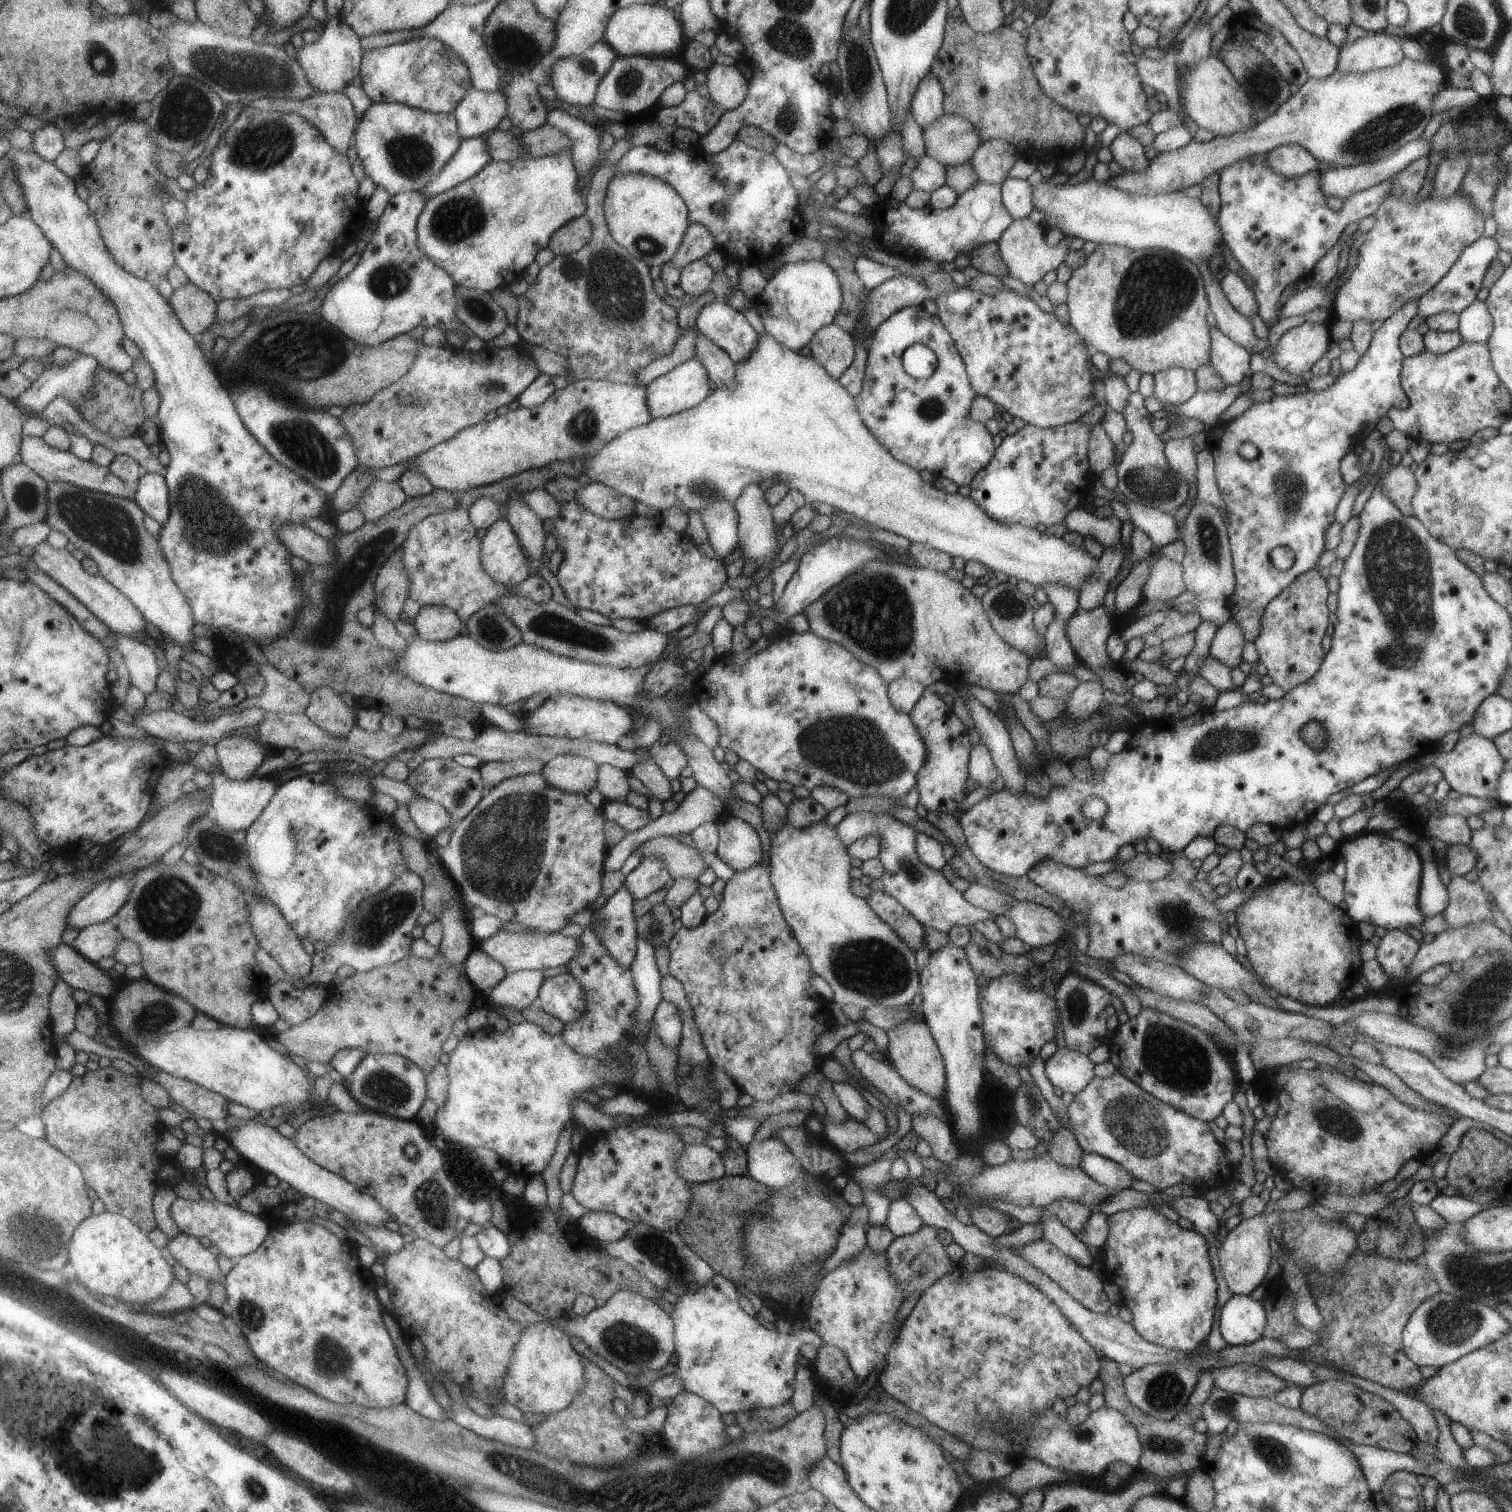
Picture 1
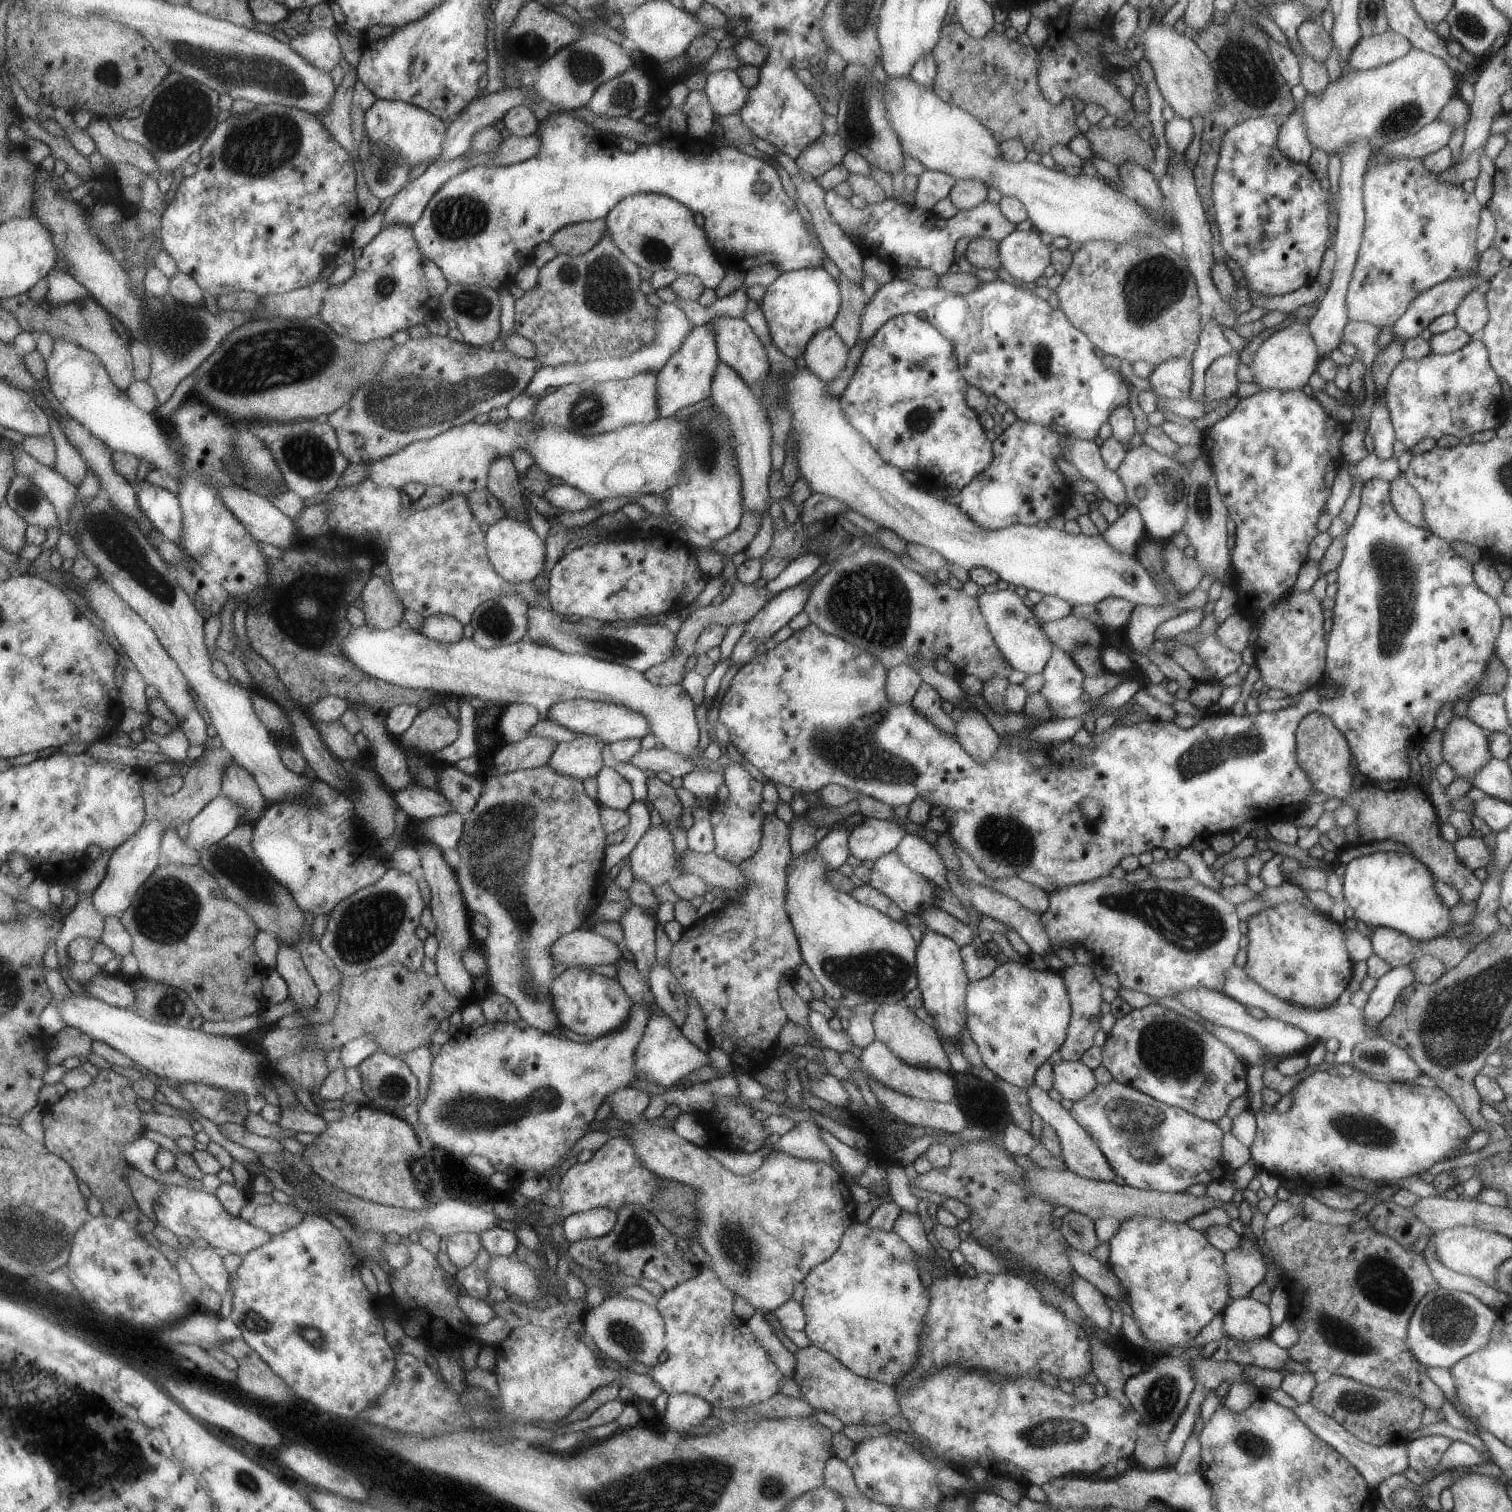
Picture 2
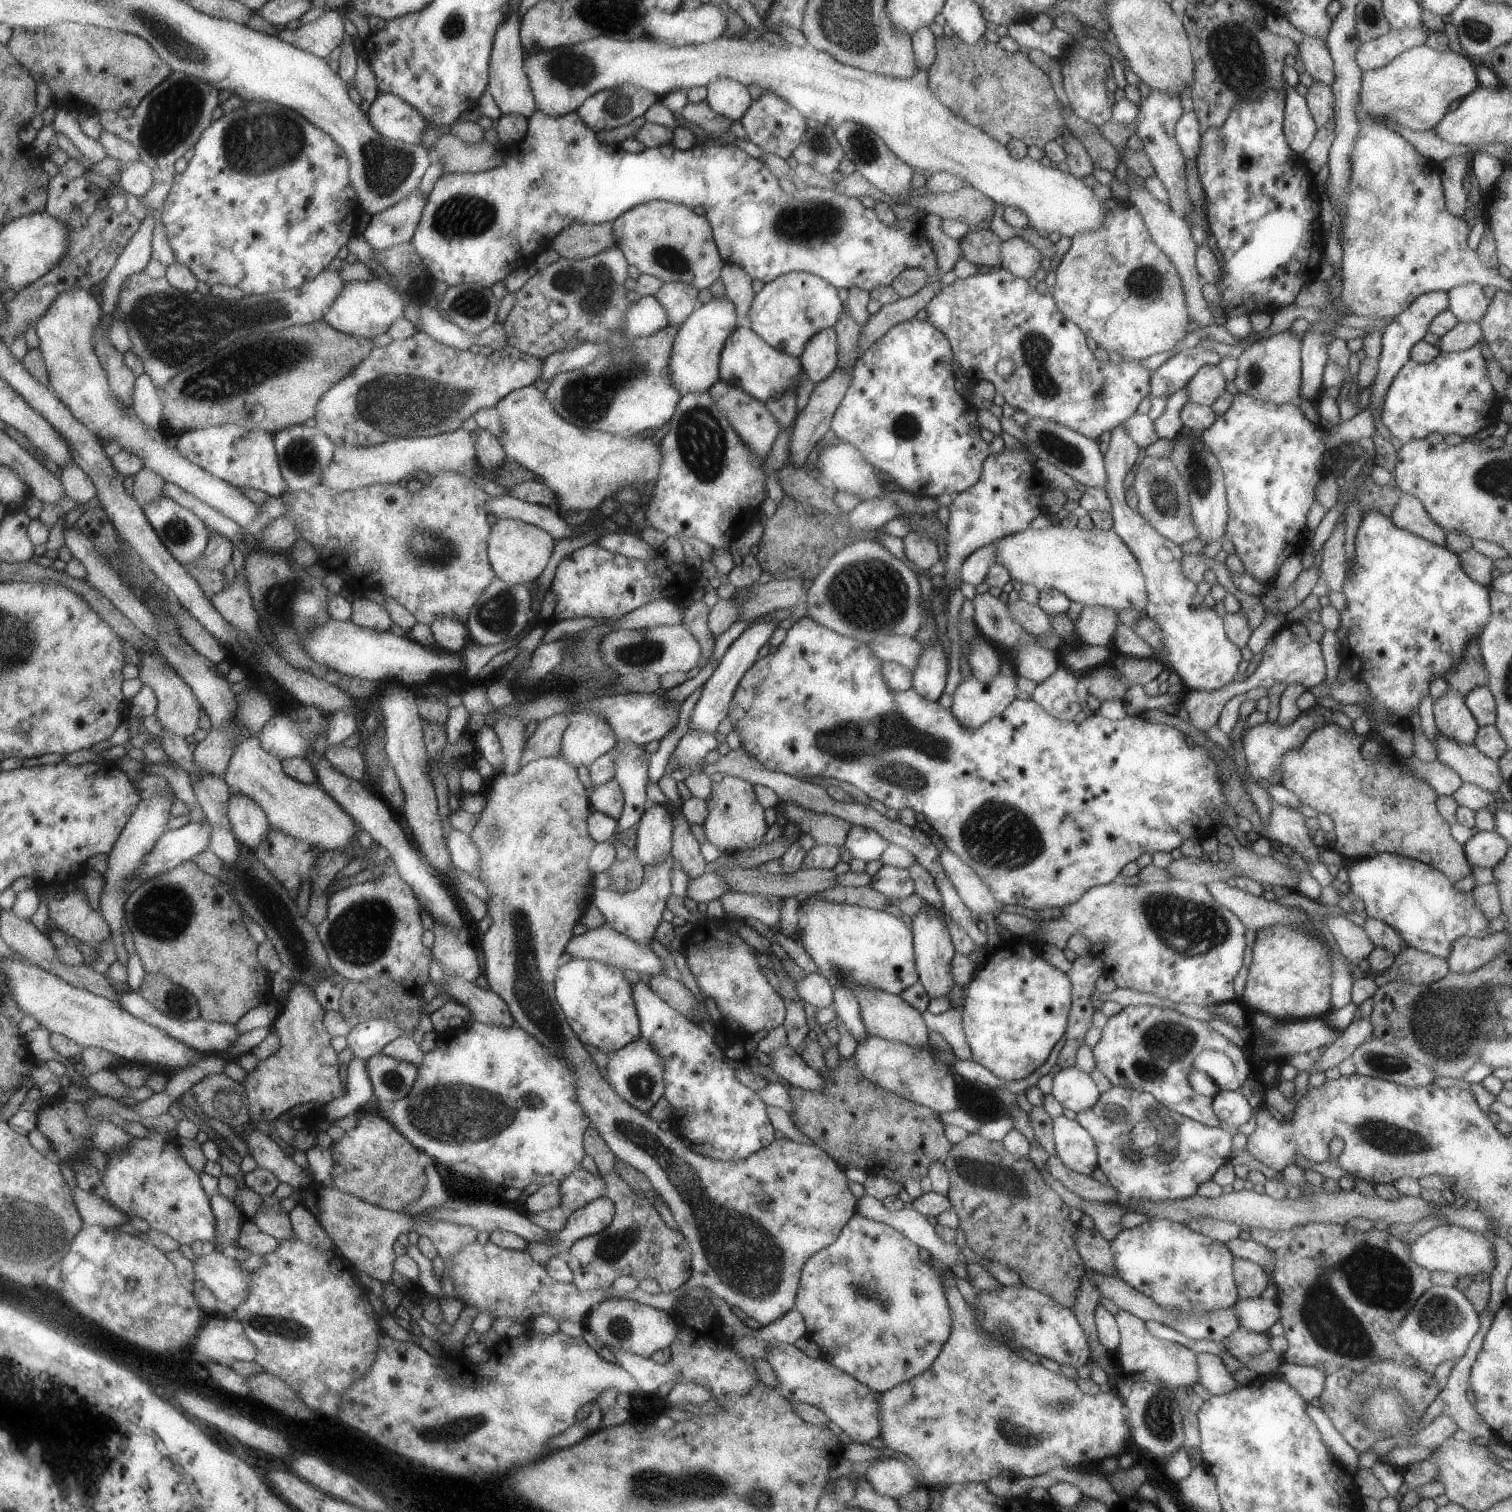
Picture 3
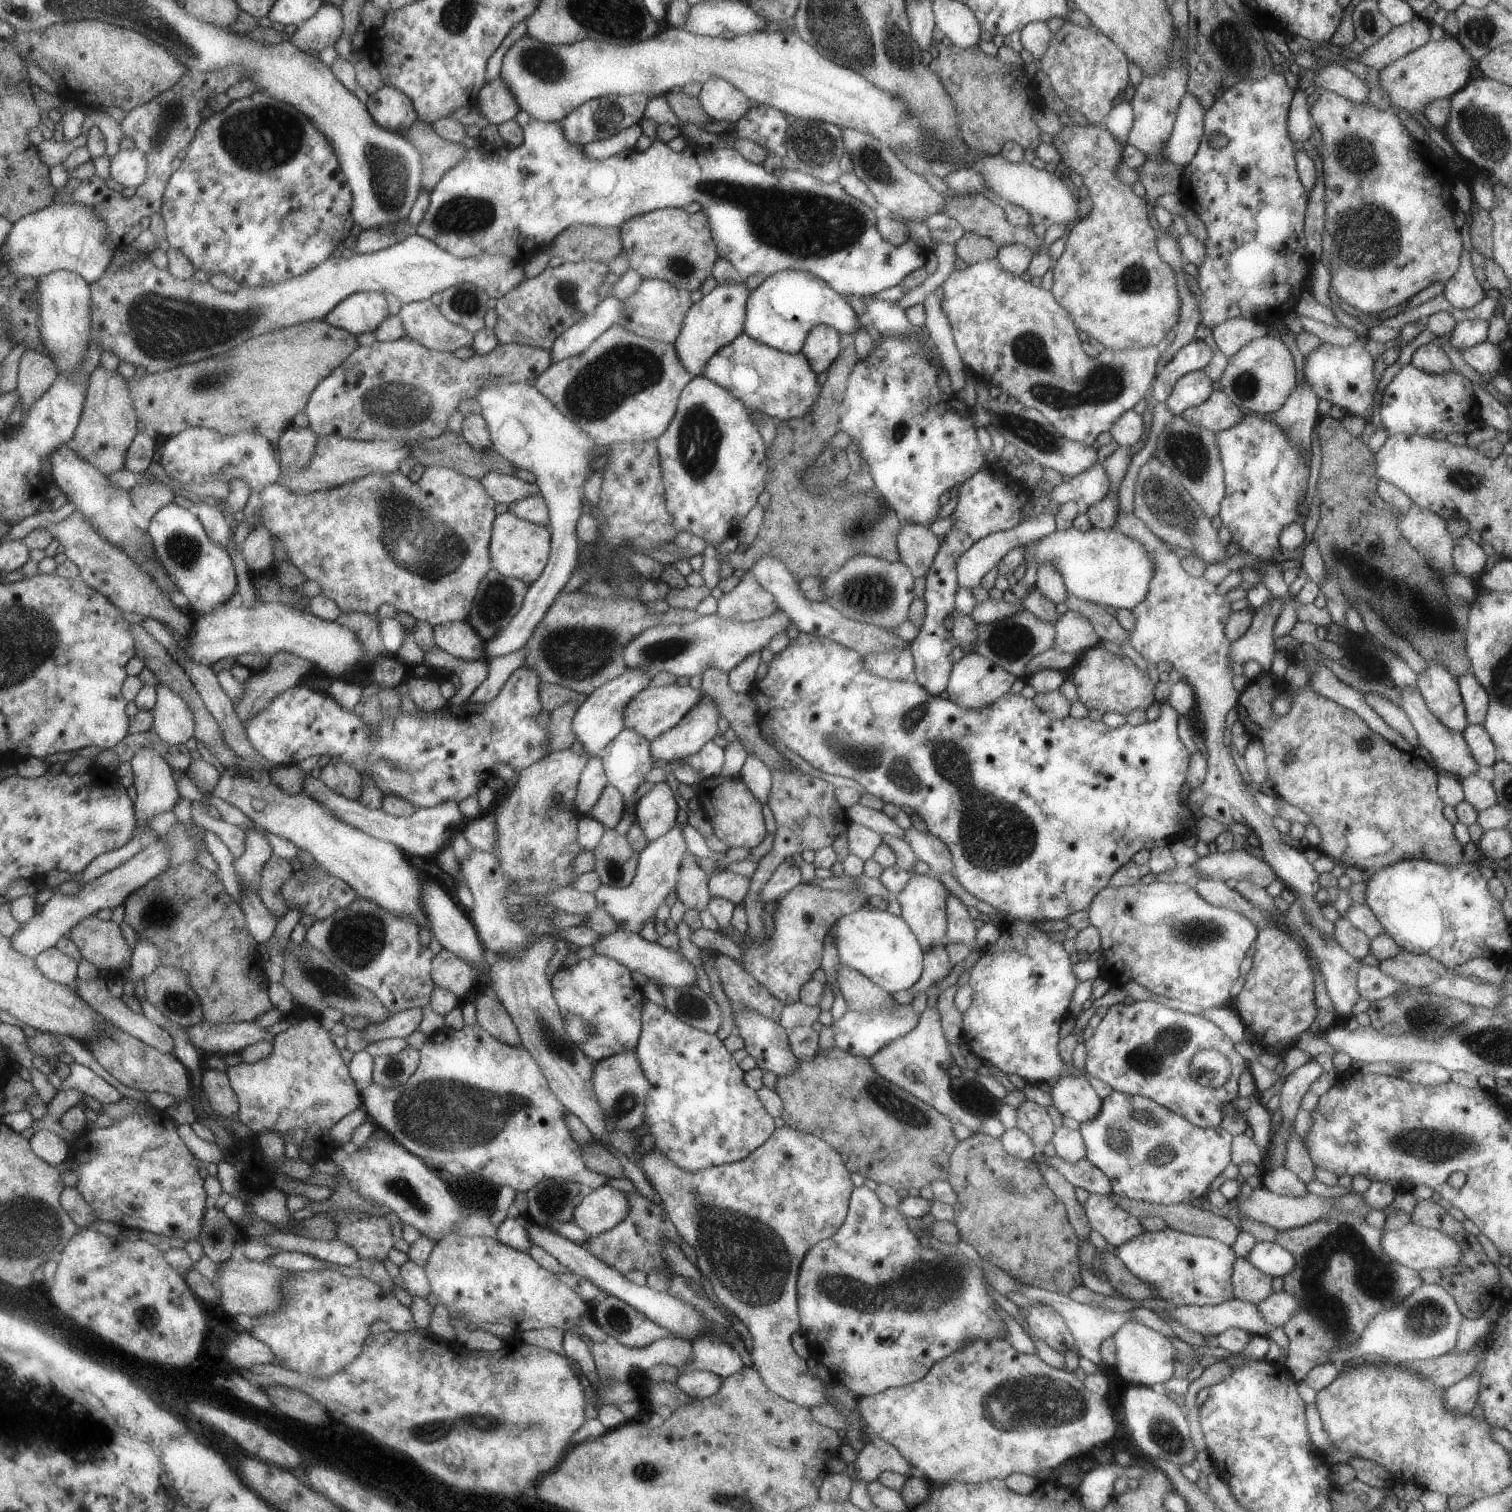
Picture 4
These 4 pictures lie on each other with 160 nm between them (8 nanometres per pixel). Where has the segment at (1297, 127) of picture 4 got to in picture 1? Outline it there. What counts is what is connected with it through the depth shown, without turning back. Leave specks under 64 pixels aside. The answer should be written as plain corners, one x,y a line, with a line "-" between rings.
1298,144
1276,146
1270,153
1266,153
1266,160
1272,170
1276,170
1286,178
1303,176
1308,172
1319,170
1316,158

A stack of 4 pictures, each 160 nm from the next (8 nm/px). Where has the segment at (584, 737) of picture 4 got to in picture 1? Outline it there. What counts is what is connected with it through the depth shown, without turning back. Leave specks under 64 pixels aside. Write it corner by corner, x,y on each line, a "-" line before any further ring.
564,754
546,763
541,774
550,786
586,796
592,788
597,788
598,770
598,764
590,758

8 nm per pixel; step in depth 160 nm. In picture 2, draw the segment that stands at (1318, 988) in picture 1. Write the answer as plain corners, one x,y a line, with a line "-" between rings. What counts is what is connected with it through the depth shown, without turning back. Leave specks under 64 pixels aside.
1284,902
1266,908
1249,919
1247,936
1250,942
1244,970
1252,981
1262,986
1262,990
1266,990
1268,994
1302,1008
1323,1010
1339,1001
1340,994
1348,989
1348,984
1353,978
1356,963
1346,950
1344,929
1332,920
1328,913
1316,914
1300,902

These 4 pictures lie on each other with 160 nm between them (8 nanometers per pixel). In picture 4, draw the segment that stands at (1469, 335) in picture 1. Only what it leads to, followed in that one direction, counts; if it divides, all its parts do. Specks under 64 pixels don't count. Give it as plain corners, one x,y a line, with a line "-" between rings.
1468,249
1461,252
1461,263
1456,274
1444,284
1443,294
1452,306
1460,310
1476,306
1484,297
1486,290
1482,288
1472,269
1472,261

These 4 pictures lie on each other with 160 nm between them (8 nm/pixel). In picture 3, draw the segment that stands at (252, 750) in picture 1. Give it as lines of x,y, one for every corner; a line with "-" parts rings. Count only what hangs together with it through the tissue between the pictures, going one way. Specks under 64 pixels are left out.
233,791
229,815
243,847
256,851
268,840
271,822
267,810
255,798

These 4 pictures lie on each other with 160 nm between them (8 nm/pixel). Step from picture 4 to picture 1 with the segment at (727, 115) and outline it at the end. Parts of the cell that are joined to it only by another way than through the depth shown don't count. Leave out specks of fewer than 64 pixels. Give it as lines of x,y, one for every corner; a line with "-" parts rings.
714,63
706,72
711,100
722,110
735,110
744,103
749,82
738,66
724,66

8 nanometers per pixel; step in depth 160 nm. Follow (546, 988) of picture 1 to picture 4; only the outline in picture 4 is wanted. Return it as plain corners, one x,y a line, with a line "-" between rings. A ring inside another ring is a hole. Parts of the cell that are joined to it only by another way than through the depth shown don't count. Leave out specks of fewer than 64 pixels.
594,955
560,968
551,979
551,985
568,1036
594,1063
635,1050
642,1030
645,994
642,984
634,982
626,966
614,959
-
589,1028
593,1028
593,1032
588,1031

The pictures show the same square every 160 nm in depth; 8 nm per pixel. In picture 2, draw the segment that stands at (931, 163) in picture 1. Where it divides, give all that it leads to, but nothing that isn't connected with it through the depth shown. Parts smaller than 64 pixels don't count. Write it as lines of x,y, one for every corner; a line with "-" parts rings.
924,170
918,176
918,188
914,192
916,202
914,206
926,212
932,211
934,204
949,196
957,179
951,175
934,170

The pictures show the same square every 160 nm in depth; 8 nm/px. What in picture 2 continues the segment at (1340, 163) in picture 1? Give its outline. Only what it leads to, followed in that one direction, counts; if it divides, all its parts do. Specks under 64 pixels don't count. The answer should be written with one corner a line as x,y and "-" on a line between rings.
1412,48
1404,57
1398,58
1385,66
1374,69
1354,70
1352,74
1344,74
1324,90
1320,96
1307,94
1306,98
1295,107
1295,112
1302,112
1302,124
1313,148
1324,150
1328,155
1342,154
1342,150
1358,140
1368,138
1370,149
1382,149
1386,144
1416,134
1424,126
1438,119
1439,113
1450,99
1459,96
1458,84
1461,77
1446,60
1437,58
1428,52

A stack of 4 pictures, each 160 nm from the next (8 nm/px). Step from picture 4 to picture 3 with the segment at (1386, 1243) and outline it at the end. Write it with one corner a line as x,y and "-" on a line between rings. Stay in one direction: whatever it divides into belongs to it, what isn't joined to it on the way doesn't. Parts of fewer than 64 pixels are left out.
1446,1223
1431,1228
1408,1246
1412,1260
1429,1271
1446,1271
1456,1273
1458,1276
1482,1273
1490,1277
1497,1263
1494,1244
1484,1233

